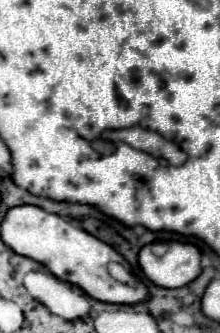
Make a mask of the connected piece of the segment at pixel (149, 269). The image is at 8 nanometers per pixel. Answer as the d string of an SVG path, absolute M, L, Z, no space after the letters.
M168 242L160 246L160 252L148 244L140 250L138 264L146 278L162 288L182 288L202 272L200 250L182 242Z

